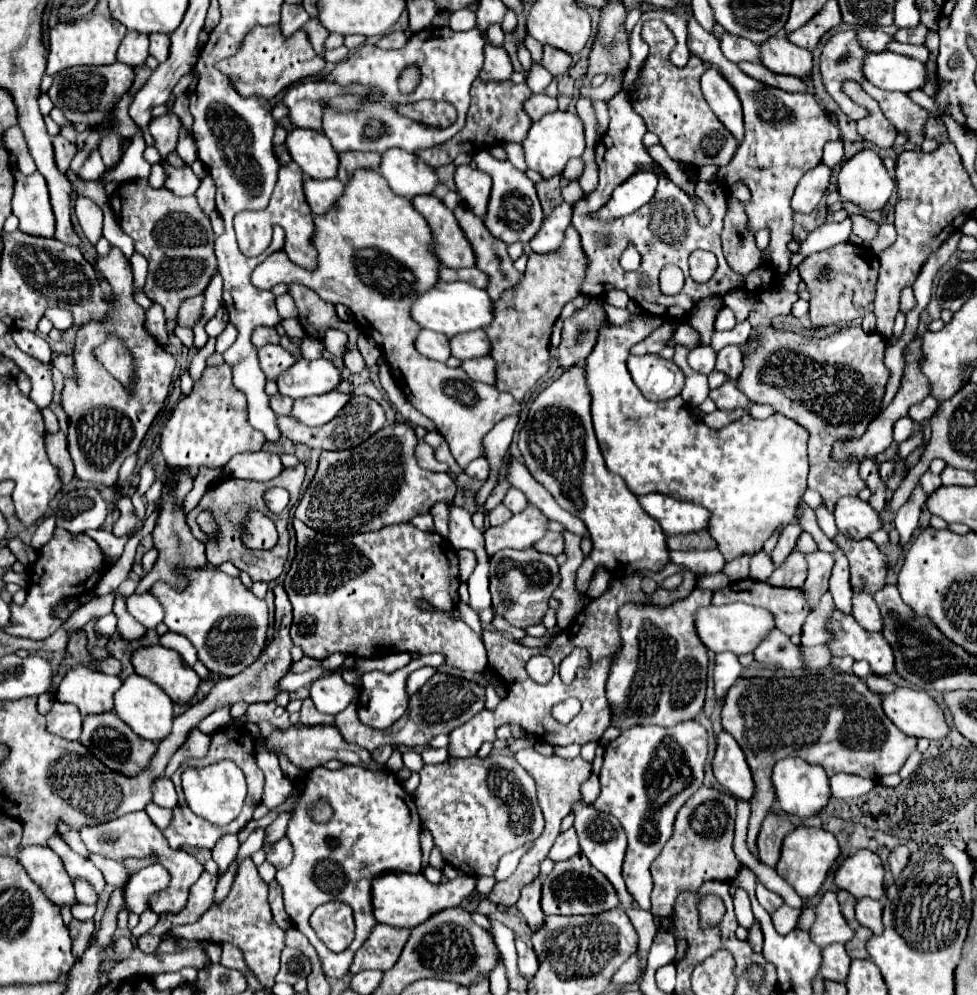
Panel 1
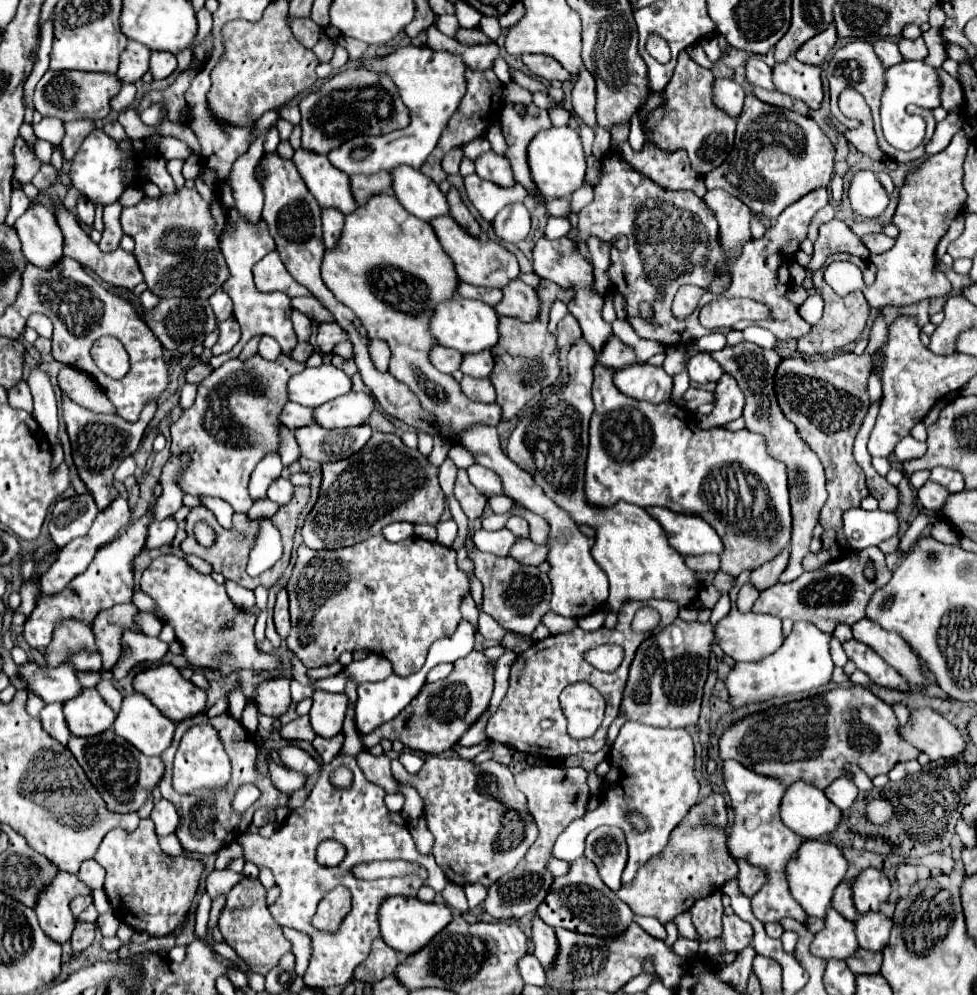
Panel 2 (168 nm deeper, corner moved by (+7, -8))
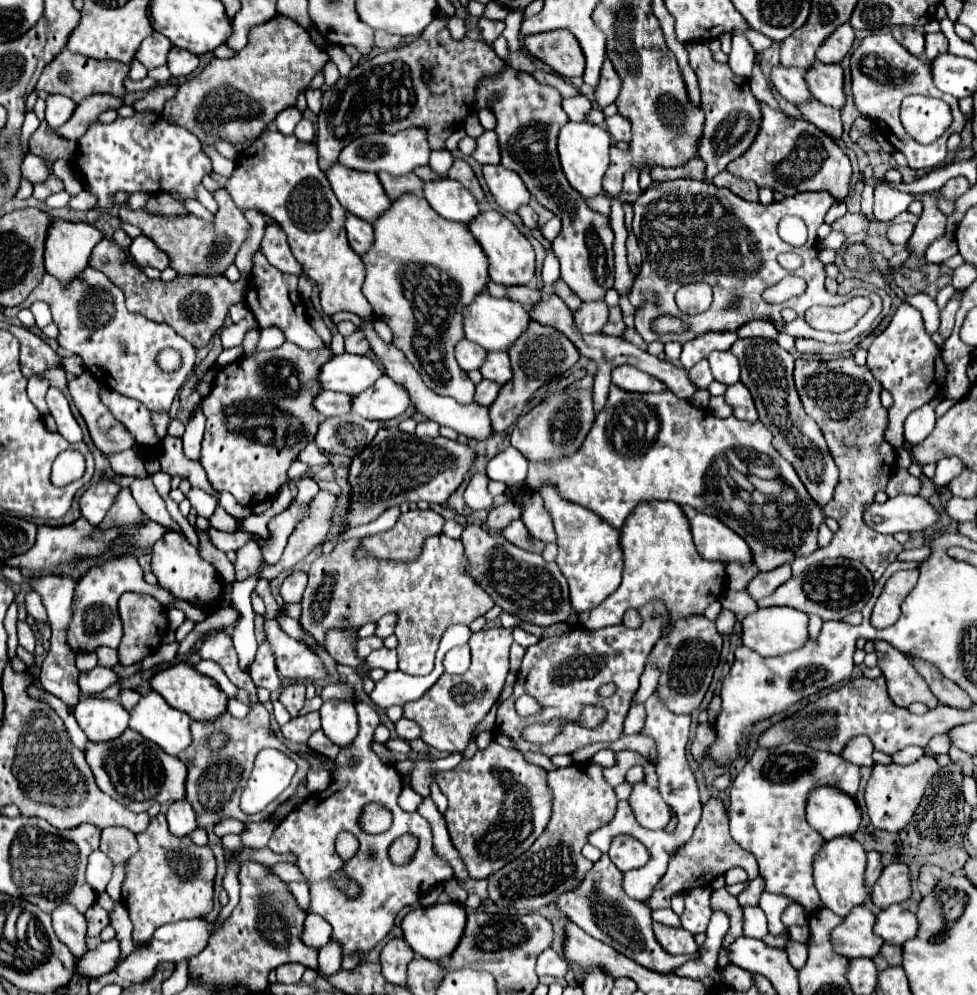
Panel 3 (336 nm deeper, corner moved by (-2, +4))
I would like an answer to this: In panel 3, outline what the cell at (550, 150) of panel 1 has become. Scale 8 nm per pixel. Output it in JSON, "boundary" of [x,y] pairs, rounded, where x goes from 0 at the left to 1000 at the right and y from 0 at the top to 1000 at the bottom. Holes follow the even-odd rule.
{"boundary":[[[581,123],[571,137],[571,153],[573,153],[573,165],[575,171],[581,179],[581,183],[598,197],[598,199],[608,199],[616,193],[616,179],[618,173],[622,171],[624,159],[624,135],[616,131],[610,125],[592,125],[592,123]]]}

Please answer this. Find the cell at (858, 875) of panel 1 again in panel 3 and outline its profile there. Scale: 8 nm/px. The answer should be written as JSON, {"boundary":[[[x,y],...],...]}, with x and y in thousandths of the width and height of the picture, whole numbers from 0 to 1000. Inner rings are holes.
{"boundary":[[[915,866],[905,872],[903,880],[893,890],[893,907],[907,915],[913,909],[923,909],[933,898],[931,892],[931,874],[927,868]]]}

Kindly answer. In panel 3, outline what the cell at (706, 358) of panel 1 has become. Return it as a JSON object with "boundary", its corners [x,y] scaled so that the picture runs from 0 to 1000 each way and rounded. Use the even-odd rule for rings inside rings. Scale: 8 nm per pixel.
{"boundary":[[[729,354],[725,358],[729,376],[739,386],[753,386],[757,382],[757,368],[755,362],[747,354]]]}

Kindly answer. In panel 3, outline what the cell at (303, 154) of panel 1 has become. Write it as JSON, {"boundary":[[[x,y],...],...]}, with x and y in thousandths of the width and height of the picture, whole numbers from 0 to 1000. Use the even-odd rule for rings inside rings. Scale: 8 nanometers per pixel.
{"boundary":[[[344,163],[334,177],[350,209],[379,225],[401,205],[385,175],[358,171]]]}

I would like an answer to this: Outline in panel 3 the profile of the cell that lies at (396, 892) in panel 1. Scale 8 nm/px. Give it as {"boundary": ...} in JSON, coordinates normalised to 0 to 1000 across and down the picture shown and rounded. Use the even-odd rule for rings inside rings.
{"boundary":[[[467,907],[446,909],[446,911],[440,911],[440,913],[428,913],[428,915],[420,917],[411,925],[414,945],[418,947],[418,951],[428,961],[432,961],[436,965],[452,965],[452,963],[459,963],[461,957],[465,957],[469,945],[473,943],[475,933],[477,933],[477,915],[475,915],[475,911],[471,911]]]}

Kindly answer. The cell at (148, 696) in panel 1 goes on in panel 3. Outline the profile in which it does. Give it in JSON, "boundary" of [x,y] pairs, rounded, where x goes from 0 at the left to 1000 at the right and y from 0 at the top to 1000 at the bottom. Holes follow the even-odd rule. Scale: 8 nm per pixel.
{"boundary":[[[158,693],[145,699],[141,710],[133,716],[133,732],[176,760],[194,750],[194,726],[190,716],[174,712]]]}

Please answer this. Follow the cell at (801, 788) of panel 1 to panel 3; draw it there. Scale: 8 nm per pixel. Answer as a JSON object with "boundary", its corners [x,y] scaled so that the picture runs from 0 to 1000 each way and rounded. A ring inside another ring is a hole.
{"boundary":[[[841,790],[829,796],[825,808],[827,828],[841,838],[843,844],[872,840],[882,826],[882,818],[868,798],[852,790]]]}

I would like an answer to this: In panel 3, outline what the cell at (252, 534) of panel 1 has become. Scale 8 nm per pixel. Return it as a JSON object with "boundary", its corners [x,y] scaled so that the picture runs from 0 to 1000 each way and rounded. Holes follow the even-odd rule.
{"boundary":[[[291,344],[282,352],[250,358],[223,374],[215,398],[207,402],[207,412],[213,424],[205,454],[205,466],[211,472],[211,480],[221,494],[231,492],[246,507],[258,509],[278,501],[291,486],[297,484],[297,466],[321,442],[325,426],[330,424],[330,418],[319,404],[321,398],[325,398],[325,394],[330,392],[330,388],[325,386],[325,370],[330,370],[330,366],[334,366],[334,362],[338,362],[340,358],[342,356],[338,350],[315,354],[297,344]]]}

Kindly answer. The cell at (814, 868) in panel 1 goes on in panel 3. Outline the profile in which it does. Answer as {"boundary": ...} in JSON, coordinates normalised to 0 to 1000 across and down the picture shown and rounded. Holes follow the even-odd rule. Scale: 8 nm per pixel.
{"boundary":[[[860,840],[845,846],[833,864],[833,886],[843,911],[858,921],[866,921],[874,911],[884,909],[890,896],[884,888],[884,874],[886,874],[886,856],[880,846],[876,846],[870,840]]]}

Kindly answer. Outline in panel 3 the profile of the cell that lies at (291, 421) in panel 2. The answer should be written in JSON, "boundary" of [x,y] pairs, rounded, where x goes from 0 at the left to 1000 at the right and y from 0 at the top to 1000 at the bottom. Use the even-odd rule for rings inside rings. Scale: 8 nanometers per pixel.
{"boundary":[[[328,394],[321,402],[321,408],[330,418],[348,418],[358,414],[358,402],[362,402],[360,396],[354,394]]]}

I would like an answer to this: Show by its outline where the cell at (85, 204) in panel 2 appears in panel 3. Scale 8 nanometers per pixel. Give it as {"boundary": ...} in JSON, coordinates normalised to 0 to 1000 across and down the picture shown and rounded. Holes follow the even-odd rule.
{"boundary":[[[29,155],[23,163],[23,177],[35,185],[35,183],[45,183],[49,177],[53,177],[53,173],[45,167],[43,159]]]}

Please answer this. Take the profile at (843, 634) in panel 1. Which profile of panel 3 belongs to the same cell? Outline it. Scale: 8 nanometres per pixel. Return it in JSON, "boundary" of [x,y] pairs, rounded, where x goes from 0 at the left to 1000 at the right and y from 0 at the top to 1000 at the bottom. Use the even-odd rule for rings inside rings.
{"boundary":[[[897,643],[897,657],[899,657],[899,669],[903,671],[903,677],[909,685],[909,697],[915,704],[917,710],[931,710],[933,706],[944,706],[950,712],[958,712],[960,704],[956,697],[952,697],[950,687],[946,681],[938,675],[931,661],[911,647]]]}

